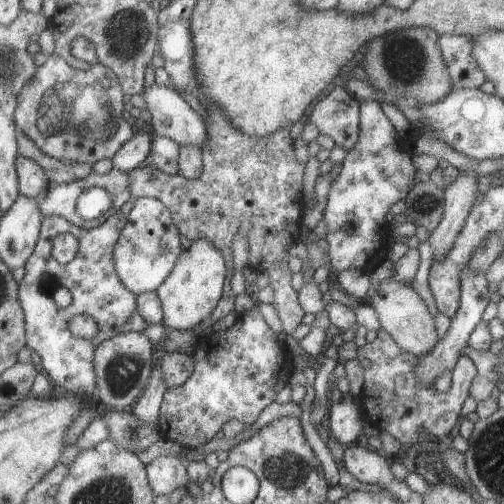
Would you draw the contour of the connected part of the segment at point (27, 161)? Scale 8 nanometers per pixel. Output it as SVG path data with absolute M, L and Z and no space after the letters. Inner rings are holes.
M22 155L17 162L17 167L21 178L22 195L42 198L54 186L46 174L46 169L36 158L31 159Z

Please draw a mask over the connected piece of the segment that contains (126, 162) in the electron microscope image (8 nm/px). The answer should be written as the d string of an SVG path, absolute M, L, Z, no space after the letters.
M149 128L136 130L133 137L126 141L113 156L113 166L125 173L140 166L151 153L152 138L153 134Z

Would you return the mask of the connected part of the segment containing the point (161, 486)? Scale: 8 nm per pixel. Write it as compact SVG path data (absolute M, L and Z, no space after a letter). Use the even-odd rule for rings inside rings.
M162 454L147 464L149 483L154 494L170 494L180 486L186 487L189 482L187 463L184 457Z

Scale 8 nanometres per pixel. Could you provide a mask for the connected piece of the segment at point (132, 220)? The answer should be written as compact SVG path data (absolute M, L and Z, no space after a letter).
M138 197L128 215L129 222L122 229L122 242L114 249L114 260L118 262L118 274L135 295L156 291L170 274L180 256L180 231L173 221L170 210L154 197Z

